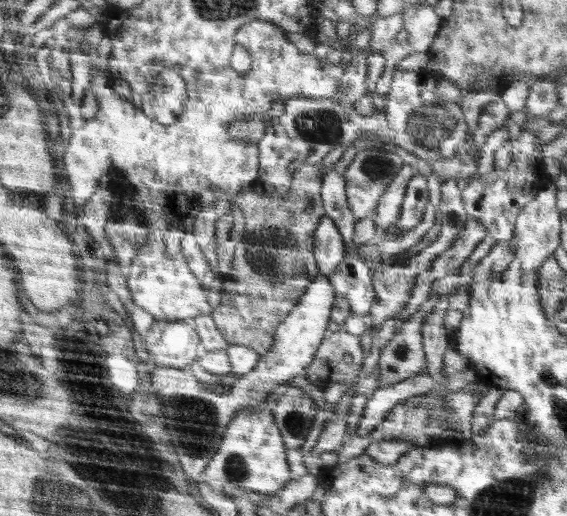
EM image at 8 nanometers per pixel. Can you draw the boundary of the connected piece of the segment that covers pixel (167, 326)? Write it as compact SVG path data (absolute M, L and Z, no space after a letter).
M185 320L159 321L147 333L147 349L159 367L185 367L195 361L199 337Z

